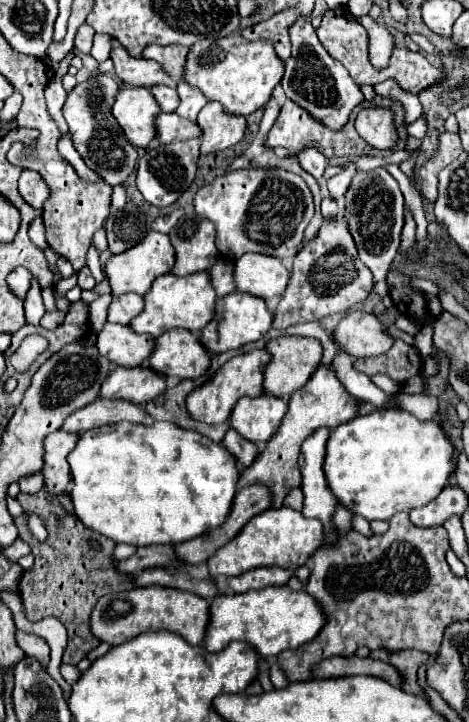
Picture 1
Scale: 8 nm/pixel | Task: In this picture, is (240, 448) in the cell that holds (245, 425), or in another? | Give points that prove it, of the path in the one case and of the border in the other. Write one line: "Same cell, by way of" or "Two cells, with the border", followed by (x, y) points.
Two cells, with the border (230, 427), (233, 430), (236, 430), (240, 437), (243, 437), (248, 441), (252, 441), (252, 443), (255, 443), (257, 446), (260, 447)

